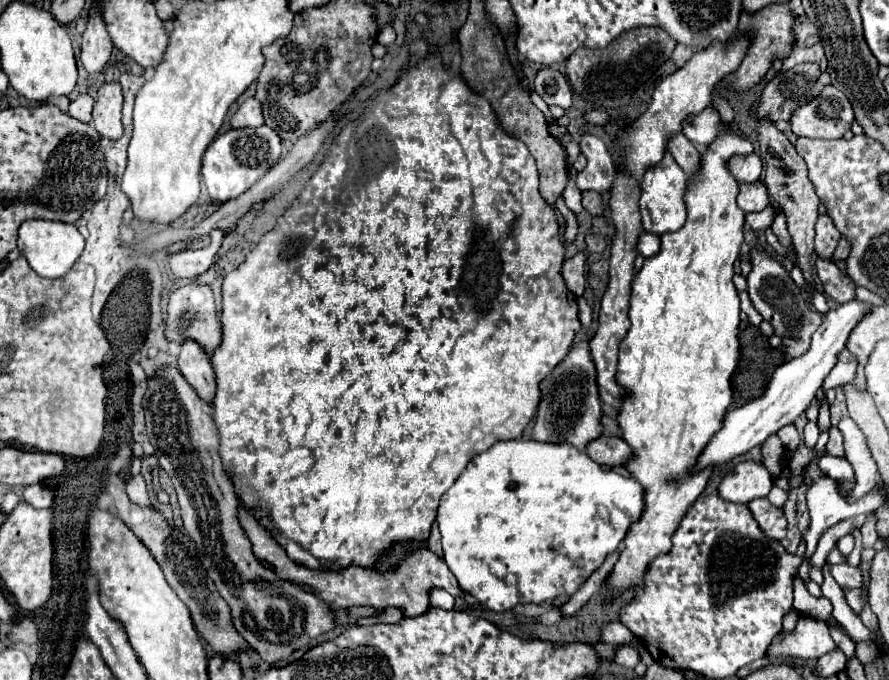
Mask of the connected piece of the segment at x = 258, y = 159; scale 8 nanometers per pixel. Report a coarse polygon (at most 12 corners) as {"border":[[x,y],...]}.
{"border":[[269,126],[219,134],[201,178],[215,202],[255,184],[281,156]]}

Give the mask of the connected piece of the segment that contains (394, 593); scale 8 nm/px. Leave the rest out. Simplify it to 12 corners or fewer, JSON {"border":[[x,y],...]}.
{"border":[[241,506],[241,524],[261,560],[341,606],[429,608],[429,590],[459,596],[443,558],[419,548],[393,572],[341,572],[293,564]]}

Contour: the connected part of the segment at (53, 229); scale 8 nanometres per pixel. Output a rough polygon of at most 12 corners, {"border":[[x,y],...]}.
{"border":[[25,220],[17,248],[45,278],[83,252],[75,224]]}

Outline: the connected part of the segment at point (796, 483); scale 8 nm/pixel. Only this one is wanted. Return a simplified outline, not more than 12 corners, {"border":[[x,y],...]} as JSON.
{"border":[[827,430],[819,432],[819,442],[810,449],[801,444],[791,462],[791,488],[801,486],[805,468],[825,448]]}

